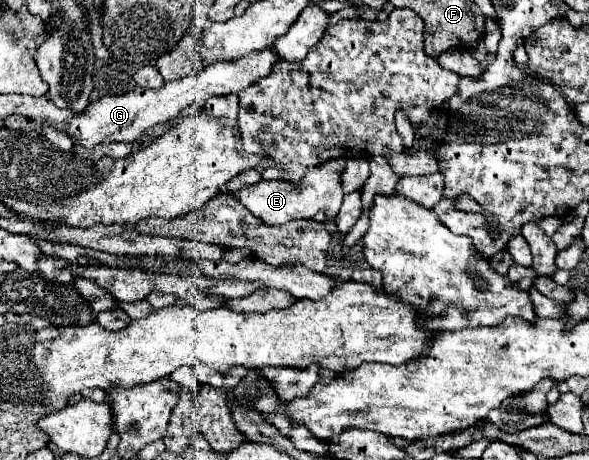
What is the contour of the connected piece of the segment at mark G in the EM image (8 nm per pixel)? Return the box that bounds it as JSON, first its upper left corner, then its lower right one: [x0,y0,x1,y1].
[69,49,277,147]

